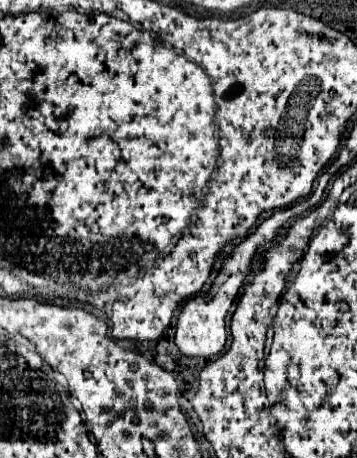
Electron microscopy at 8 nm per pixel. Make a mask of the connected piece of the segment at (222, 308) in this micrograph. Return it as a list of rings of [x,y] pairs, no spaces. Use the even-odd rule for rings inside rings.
[[[336,161],[332,167],[319,176],[318,186],[314,190],[317,194],[315,194],[313,202],[311,202],[311,200],[305,200],[303,204],[295,204],[295,206],[291,206],[289,210],[277,212],[277,214],[273,214],[271,218],[263,220],[263,224],[259,224],[259,228],[257,228],[249,238],[245,238],[239,246],[233,248],[231,256],[223,262],[223,266],[221,266],[221,270],[219,270],[215,282],[211,284],[209,292],[207,292],[203,298],[199,298],[199,296],[191,298],[191,300],[183,306],[183,310],[181,310],[181,314],[179,314],[179,322],[177,322],[177,332],[175,332],[175,344],[177,344],[177,348],[181,350],[183,356],[187,356],[187,358],[215,358],[215,356],[221,354],[221,350],[223,350],[223,346],[225,346],[225,340],[227,340],[225,316],[227,316],[227,312],[229,312],[233,300],[235,300],[237,294],[239,294],[239,288],[243,286],[245,278],[247,278],[249,272],[251,272],[251,262],[253,262],[253,258],[255,258],[255,252],[259,250],[259,246],[263,246],[263,244],[267,244],[267,242],[273,242],[273,240],[277,238],[281,226],[283,226],[287,220],[291,220],[293,216],[303,214],[305,210],[313,208],[311,204],[319,204],[319,200],[321,202],[321,196],[319,196],[319,194],[324,194],[329,180],[331,180],[341,167],[339,166],[340,164],[341,163],[338,164],[338,161]]]

